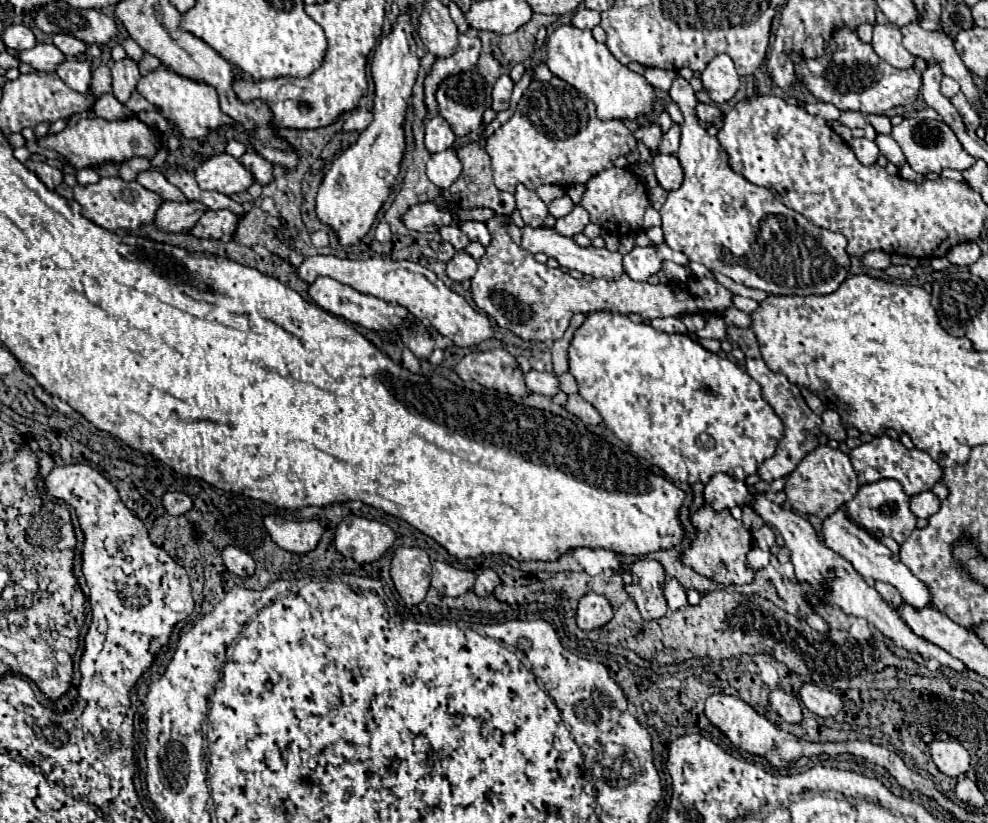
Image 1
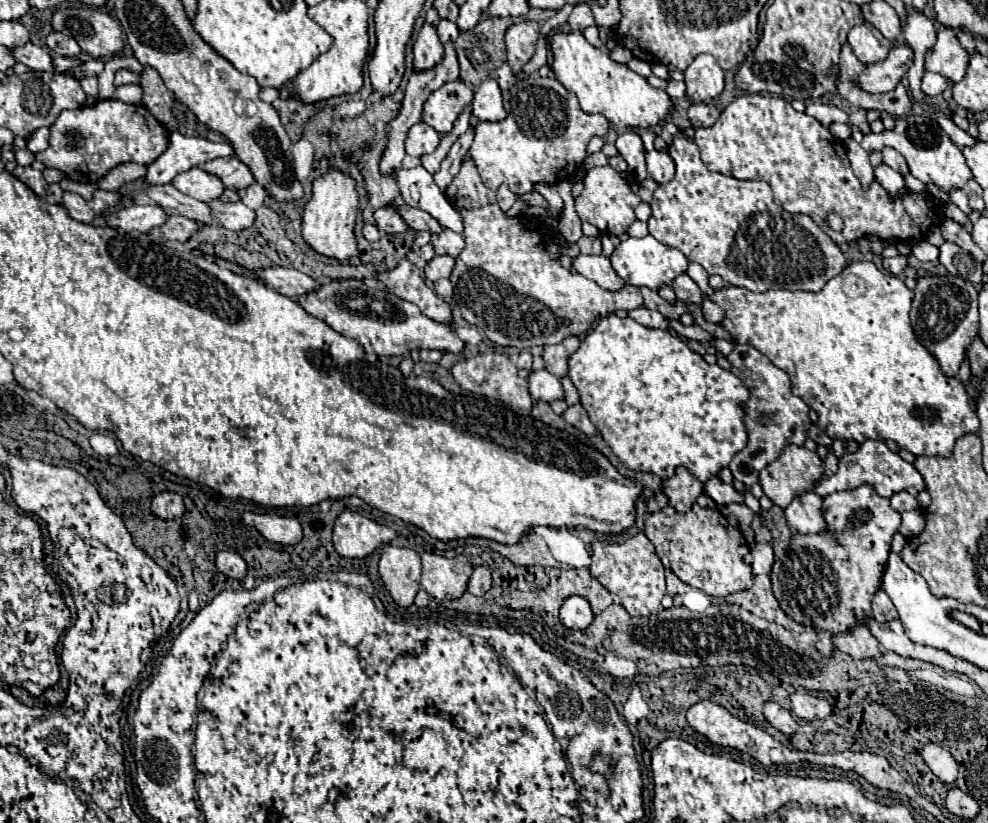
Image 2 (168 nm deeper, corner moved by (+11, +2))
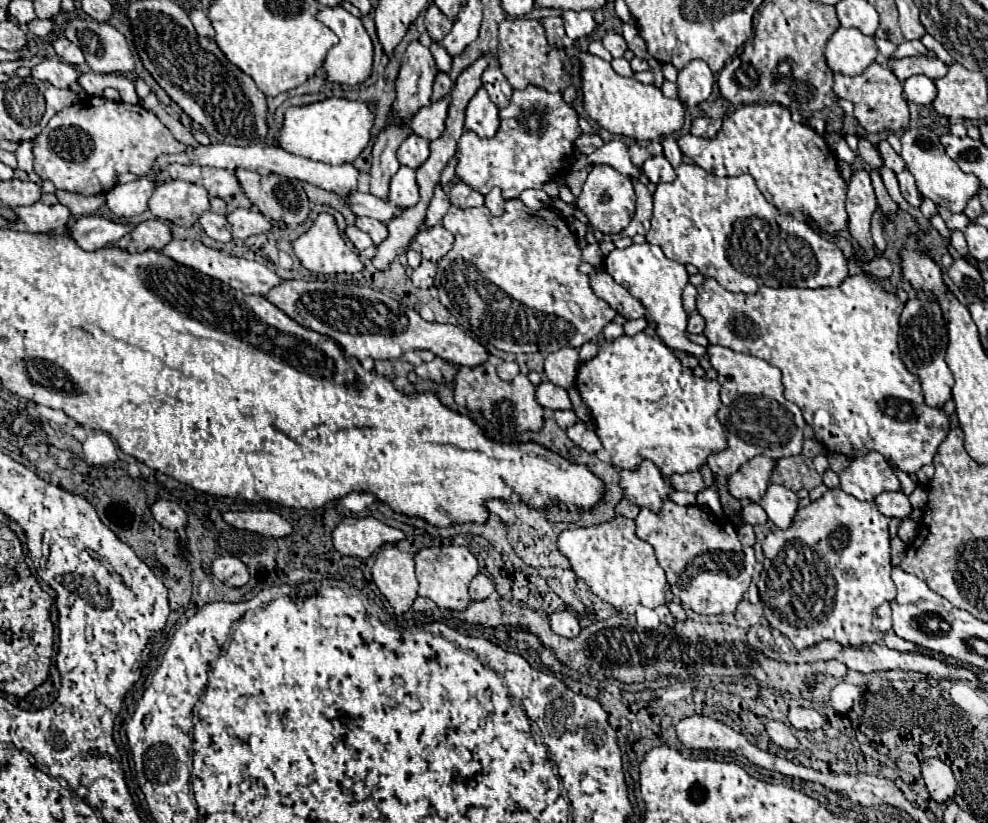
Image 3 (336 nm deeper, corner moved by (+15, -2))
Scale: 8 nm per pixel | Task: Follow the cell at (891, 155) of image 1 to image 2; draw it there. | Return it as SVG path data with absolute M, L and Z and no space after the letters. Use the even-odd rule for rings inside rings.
M885 147L881 153L883 153L883 163L887 163L891 169L899 171L901 175L907 175L907 173L909 173L907 163L905 163L905 159L903 159L903 155L901 155L901 153L893 151L891 147Z

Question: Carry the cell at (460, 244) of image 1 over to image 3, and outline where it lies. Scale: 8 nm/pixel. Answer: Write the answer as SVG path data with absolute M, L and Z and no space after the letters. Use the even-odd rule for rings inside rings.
M359 191L353 193L353 195L347 195L345 197L345 203L353 211L353 215L357 215L357 217L367 215L367 217L379 219L383 223L387 223L391 217L395 217L401 211L399 207L389 205L389 203L373 197L371 193L359 193Z

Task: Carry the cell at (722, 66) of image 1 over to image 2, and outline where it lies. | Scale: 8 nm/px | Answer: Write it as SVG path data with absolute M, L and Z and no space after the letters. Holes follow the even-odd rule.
M699 55L685 71L687 97L693 103L709 103L723 91L725 71L719 67L713 55Z

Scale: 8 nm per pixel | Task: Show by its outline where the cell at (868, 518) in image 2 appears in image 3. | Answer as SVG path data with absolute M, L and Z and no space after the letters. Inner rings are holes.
M829 489L809 507L799 509L791 527L771 531L763 541L763 573L759 597L765 619L781 631L797 649L811 647L823 639L833 639L843 645L881 643L883 633L873 629L871 619L877 607L895 599L897 589L891 579L891 547L889 547L889 517L879 513L873 501L859 501L841 489ZM785 605L791 605L797 617L783 617Z

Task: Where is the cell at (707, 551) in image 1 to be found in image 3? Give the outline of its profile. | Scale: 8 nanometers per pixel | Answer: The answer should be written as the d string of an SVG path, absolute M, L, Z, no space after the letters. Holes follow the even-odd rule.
M665 503L659 513L641 509L637 519L637 537L653 545L657 563L667 575L673 595L683 607L705 615L735 613L739 601L749 589L755 565L753 547L743 547L737 529L727 519L717 519L703 507L681 507Z

